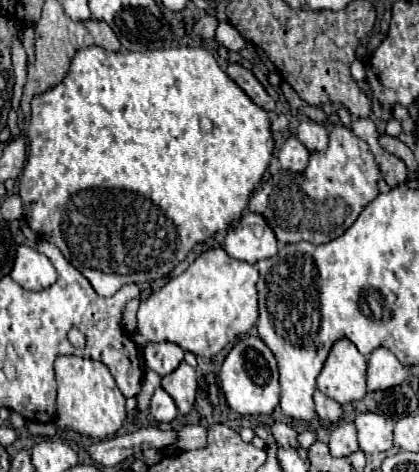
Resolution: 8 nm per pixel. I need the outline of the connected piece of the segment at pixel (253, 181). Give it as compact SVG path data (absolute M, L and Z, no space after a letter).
M92 45L76 51L64 81L32 99L28 137L28 161L20 177L20 199L24 203L26 225L38 235L56 243L64 257L72 261L72 265L90 281L92 289L102 297L114 295L126 283L144 285L162 275L168 275L196 243L212 239L216 233L228 229L228 225L238 221L248 205L252 191L260 185L274 149L268 113L254 105L250 97L218 67L214 55L202 47L170 47L144 53L112 53L98 45Z

